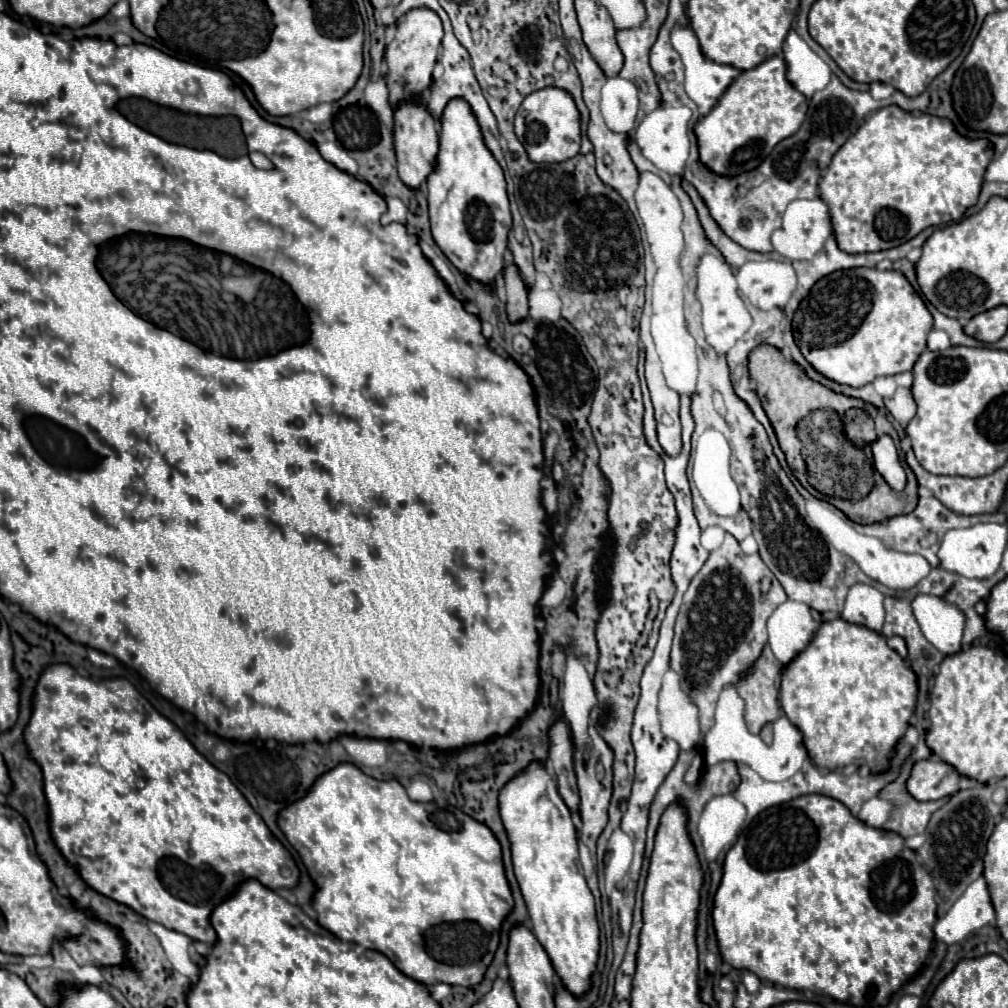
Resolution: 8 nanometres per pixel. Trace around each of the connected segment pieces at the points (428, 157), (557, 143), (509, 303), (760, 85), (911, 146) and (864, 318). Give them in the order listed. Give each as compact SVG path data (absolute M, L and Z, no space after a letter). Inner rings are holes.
M400 104L400 108L394 112L394 124L396 124L394 148L400 180L408 188L420 188L426 182L426 176L430 176L430 172L434 172L436 168L436 156L440 148L436 120L422 104Z
M542 88L528 94L516 112L514 132L528 152L528 158L536 164L564 162L580 150L580 114L572 96L562 88Z
M514 264L504 268L504 282L506 282L506 314L512 324L518 320L526 320L528 316L528 288L522 282L518 268Z
M772 56L752 70L744 70L722 94L718 104L694 126L698 138L698 156L706 168L720 176L738 176L750 172L766 160L772 148L792 136L804 122L808 100L788 82L786 64Z
M898 106L872 112L858 132L834 154L820 180L820 198L830 210L838 248L848 254L880 252L908 242L924 228L958 222L966 208L974 206L978 200L982 176L992 154L992 144L988 140L962 138L946 118L930 114L912 116Z
M852 268L832 272L812 286L810 294L800 302L794 314L792 330L802 356L812 364L816 372L838 384L860 388L880 376L912 370L918 356L926 350L926 338L932 330L932 316L922 298L914 292L914 288L900 272Z

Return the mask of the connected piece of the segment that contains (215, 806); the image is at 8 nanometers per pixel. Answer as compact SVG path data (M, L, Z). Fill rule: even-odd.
M50 664L50 668L42 670L42 676L36 682L34 698L32 698L32 716L24 730L26 750L34 760L38 760L38 766L42 768L44 776L44 796L48 804L48 824L50 834L64 856L64 860L76 868L76 872L82 876L82 880L94 888L96 892L126 904L136 914L144 916L146 920L158 922L170 930L182 932L190 936L192 940L214 944L216 932L210 926L210 912L216 904L226 900L240 882L248 878L256 878L260 884L276 888L294 888L298 884L298 866L292 860L290 852L272 836L264 820L252 810L252 806L246 802L246 798L240 794L240 790L230 782L230 778L214 768L188 740L186 736L162 714L154 710L154 706L126 680L126 678L108 678L108 680L90 680L80 676L70 664Z

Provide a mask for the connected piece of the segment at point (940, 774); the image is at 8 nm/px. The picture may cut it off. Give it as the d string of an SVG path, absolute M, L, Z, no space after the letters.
M918 760L914 762L906 780L908 794L918 802L940 800L952 796L958 790L960 774L942 760Z

